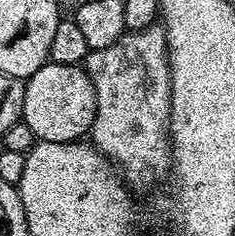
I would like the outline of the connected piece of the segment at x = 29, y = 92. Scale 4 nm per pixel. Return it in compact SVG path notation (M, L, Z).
M46 62L25 80L25 109L22 122L33 129L36 140L45 143L74 143L90 132L95 120L93 81L82 66Z

